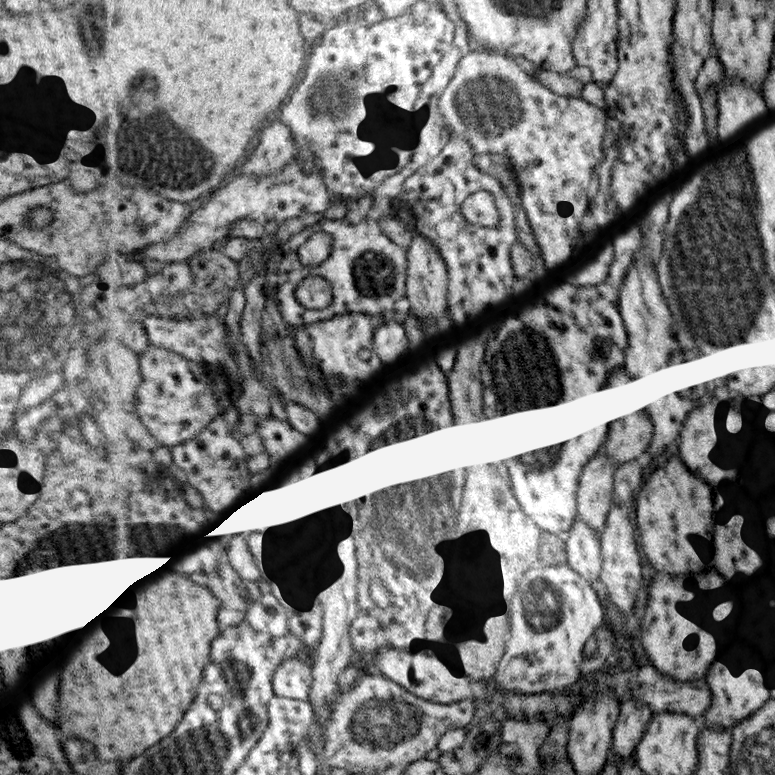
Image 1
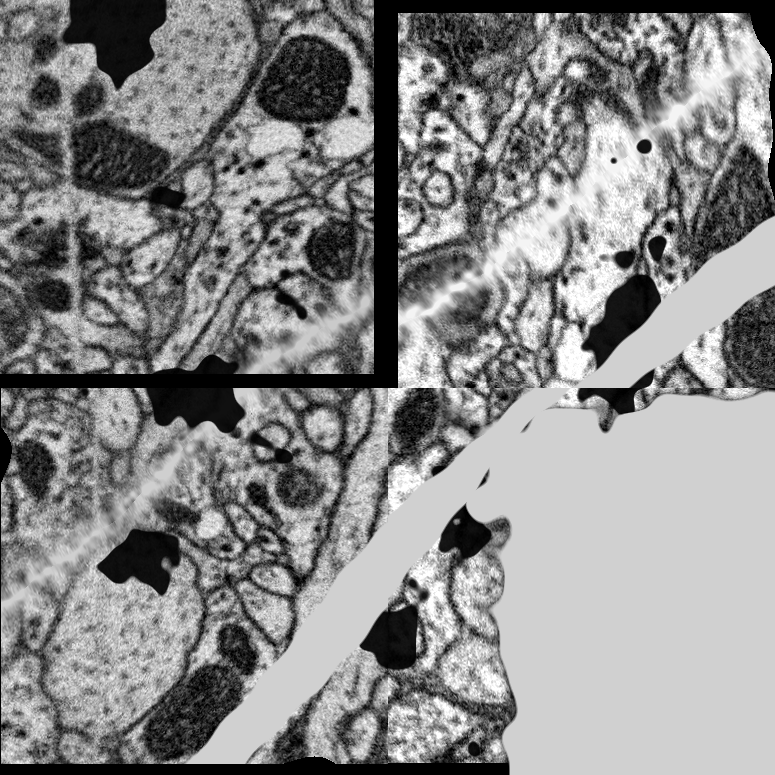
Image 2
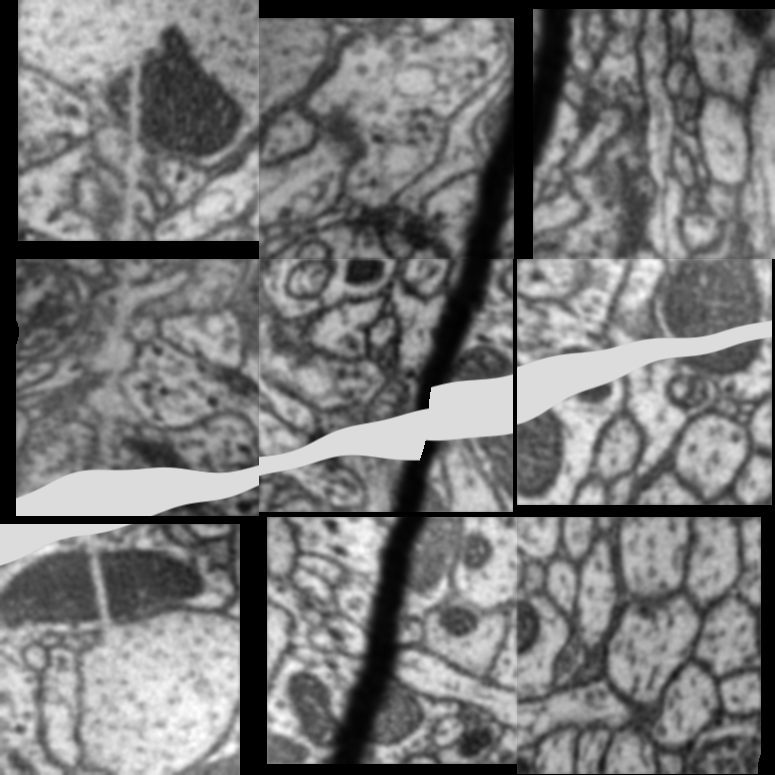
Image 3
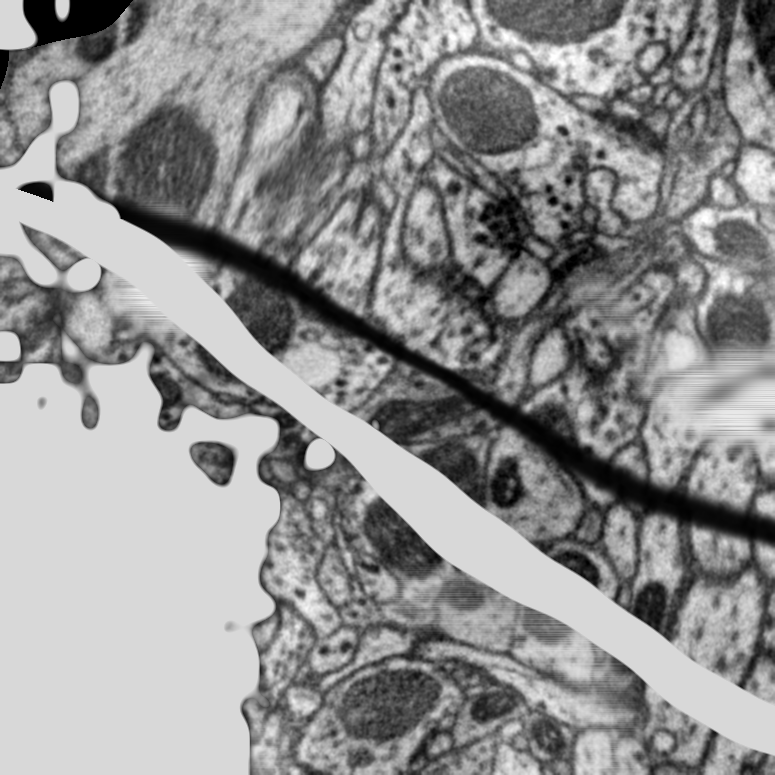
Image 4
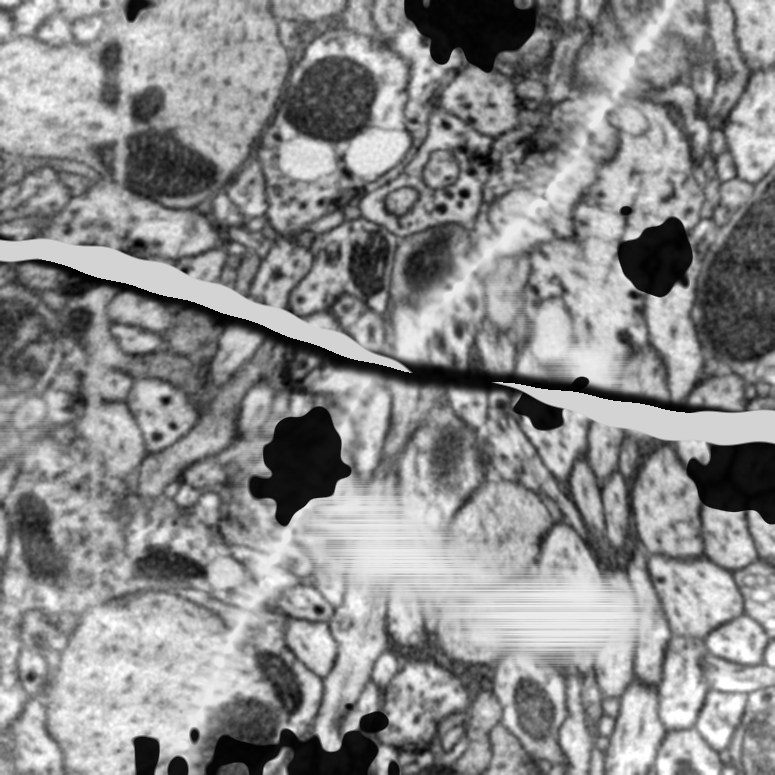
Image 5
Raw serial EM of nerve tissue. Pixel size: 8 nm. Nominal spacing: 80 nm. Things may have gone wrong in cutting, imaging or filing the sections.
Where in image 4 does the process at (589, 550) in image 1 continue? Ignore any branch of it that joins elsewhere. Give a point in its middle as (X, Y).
(620, 538)

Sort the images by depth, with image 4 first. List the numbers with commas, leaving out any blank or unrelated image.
4, 3, 1, 5, 2

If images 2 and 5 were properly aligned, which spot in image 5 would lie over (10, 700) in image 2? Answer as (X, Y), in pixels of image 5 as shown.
(13, 748)

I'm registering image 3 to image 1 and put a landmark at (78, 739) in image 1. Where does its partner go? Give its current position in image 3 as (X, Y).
(94, 773)

